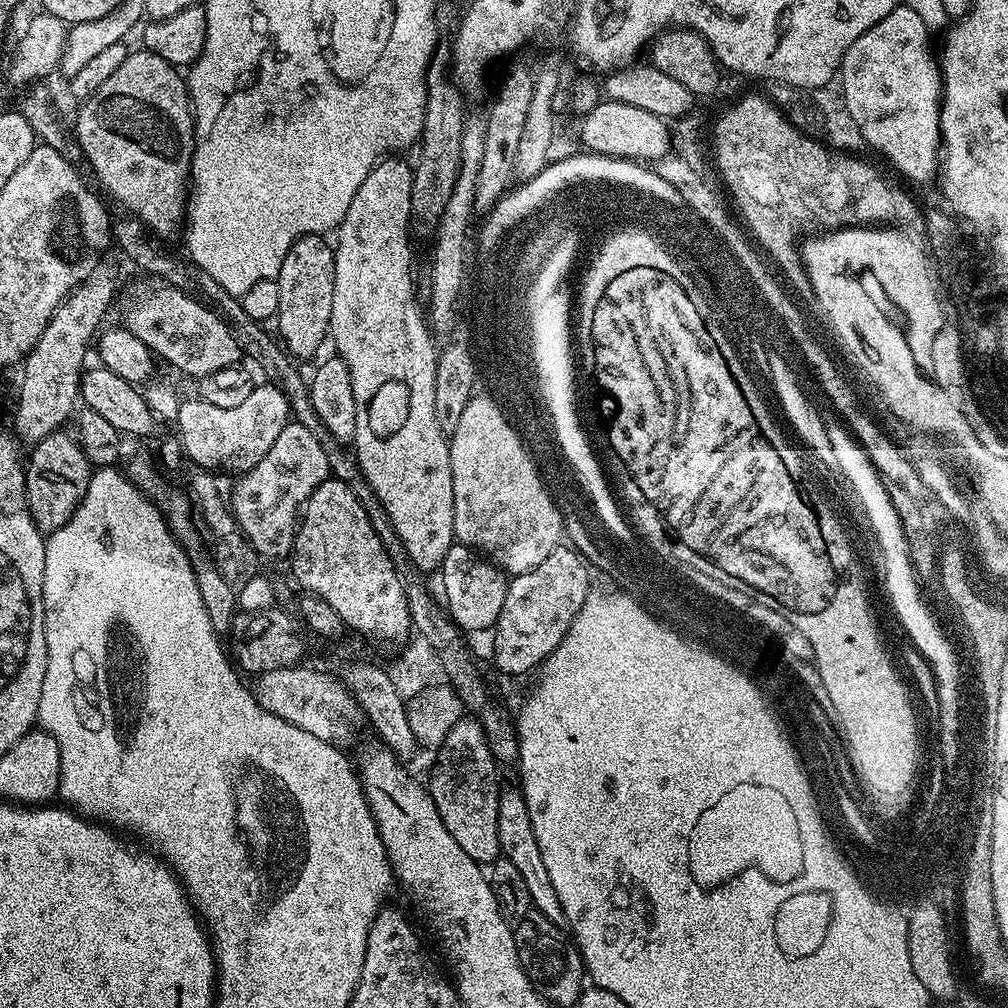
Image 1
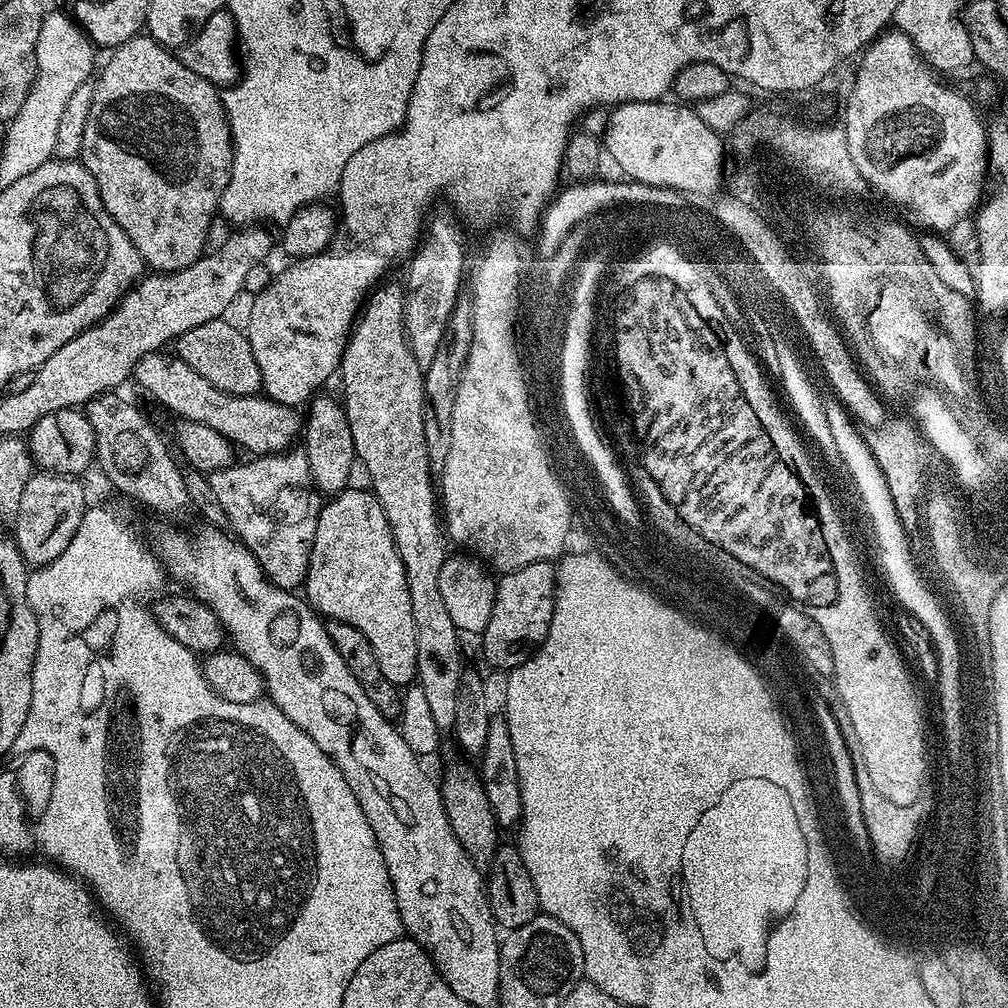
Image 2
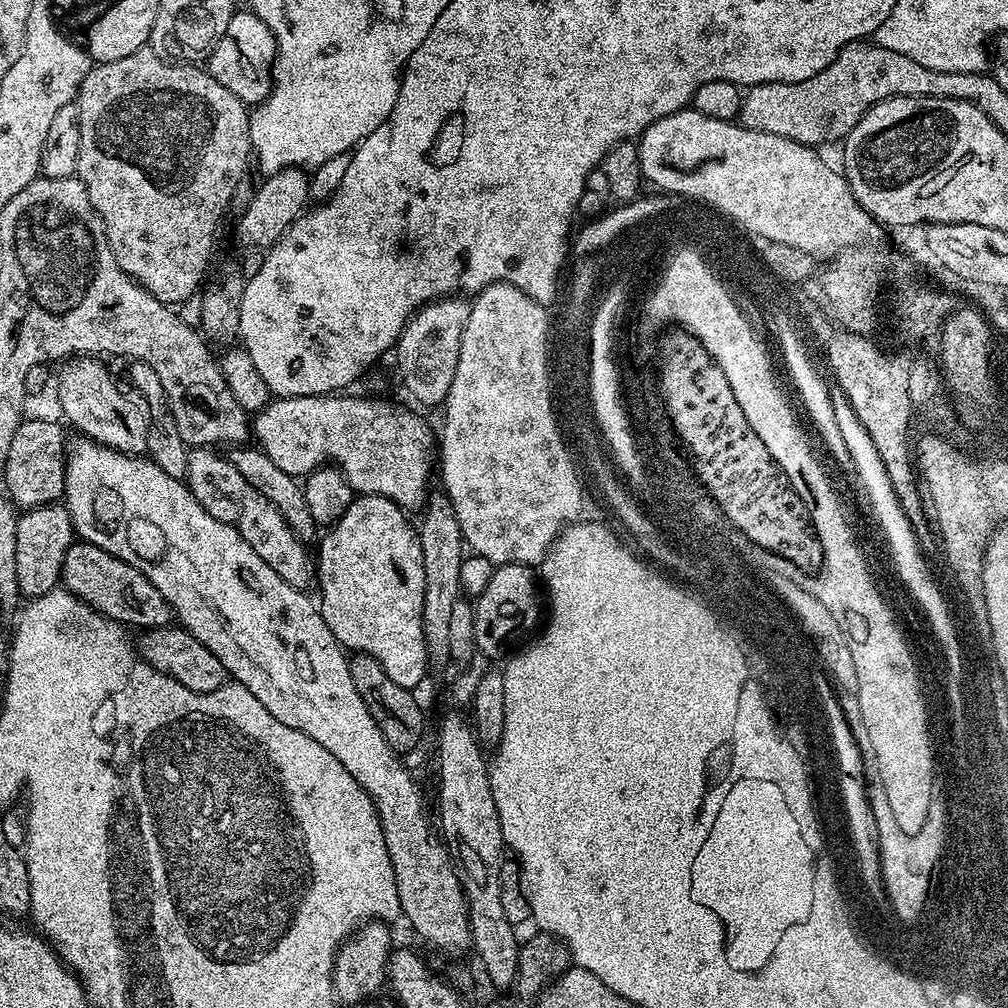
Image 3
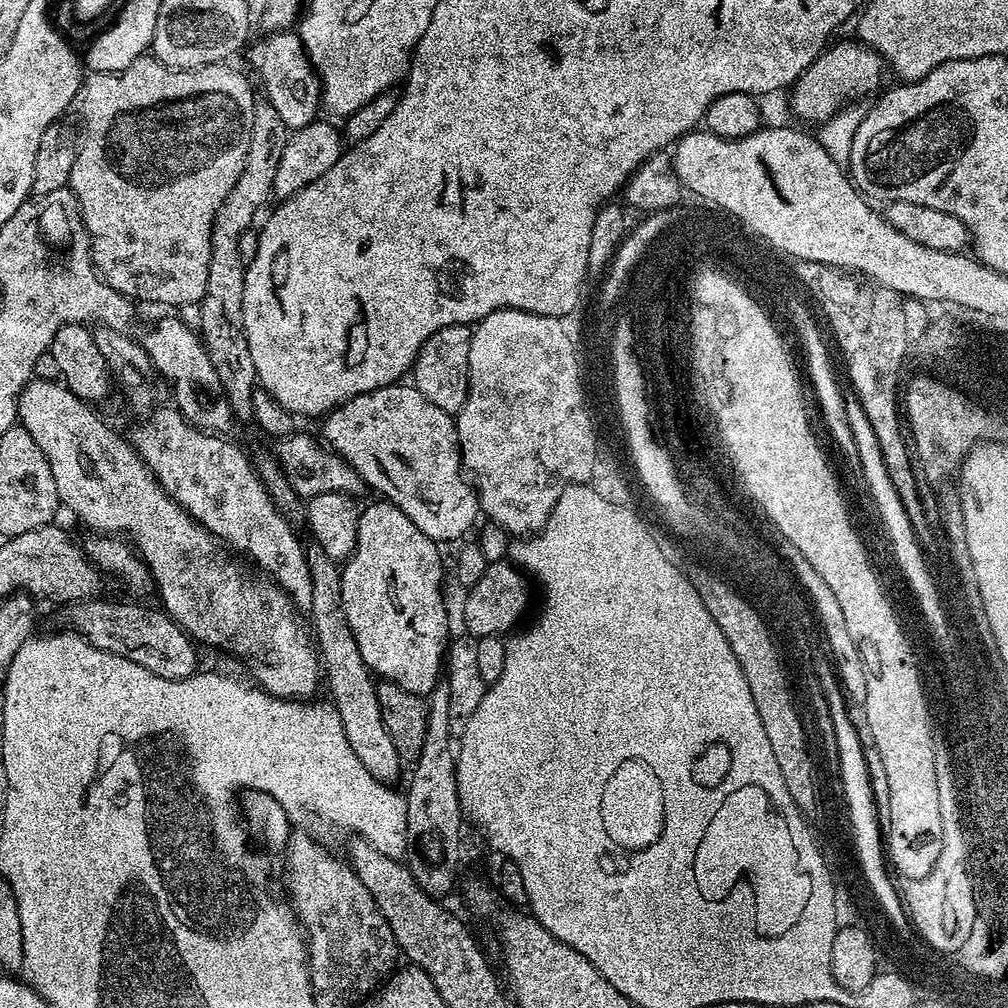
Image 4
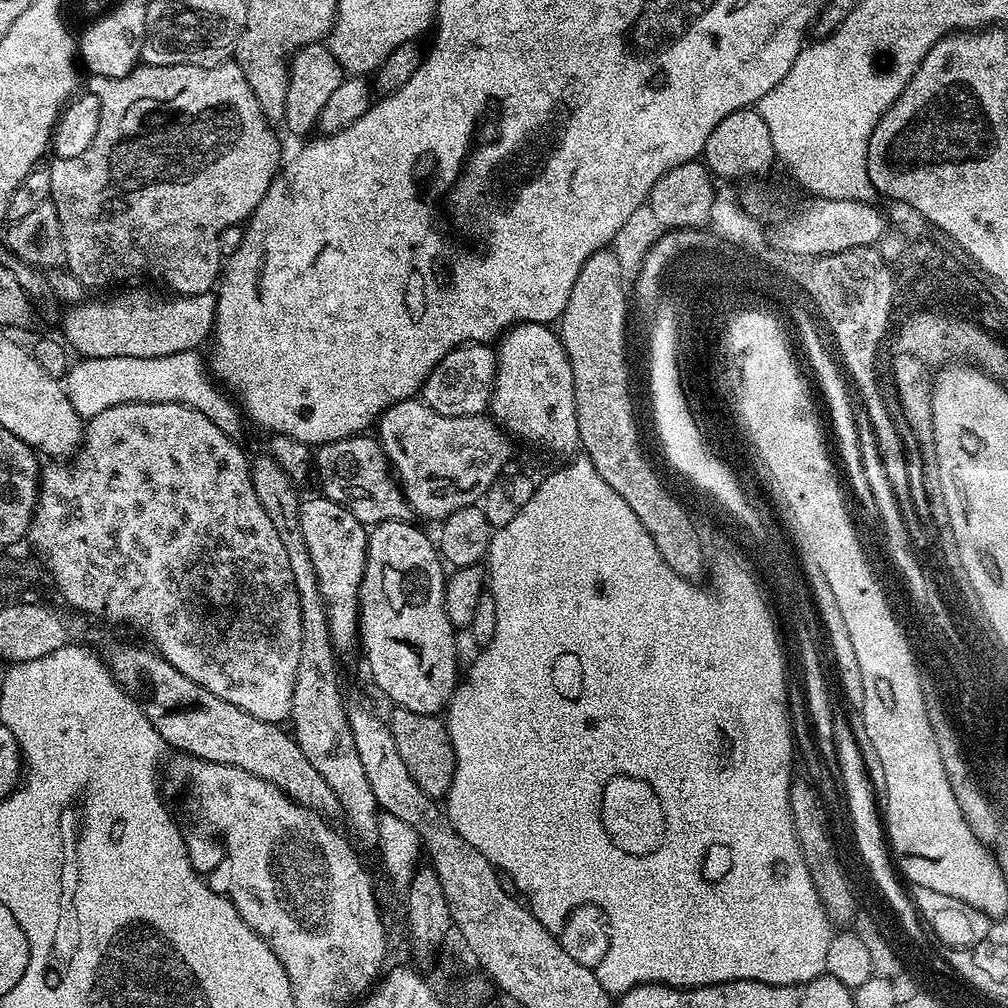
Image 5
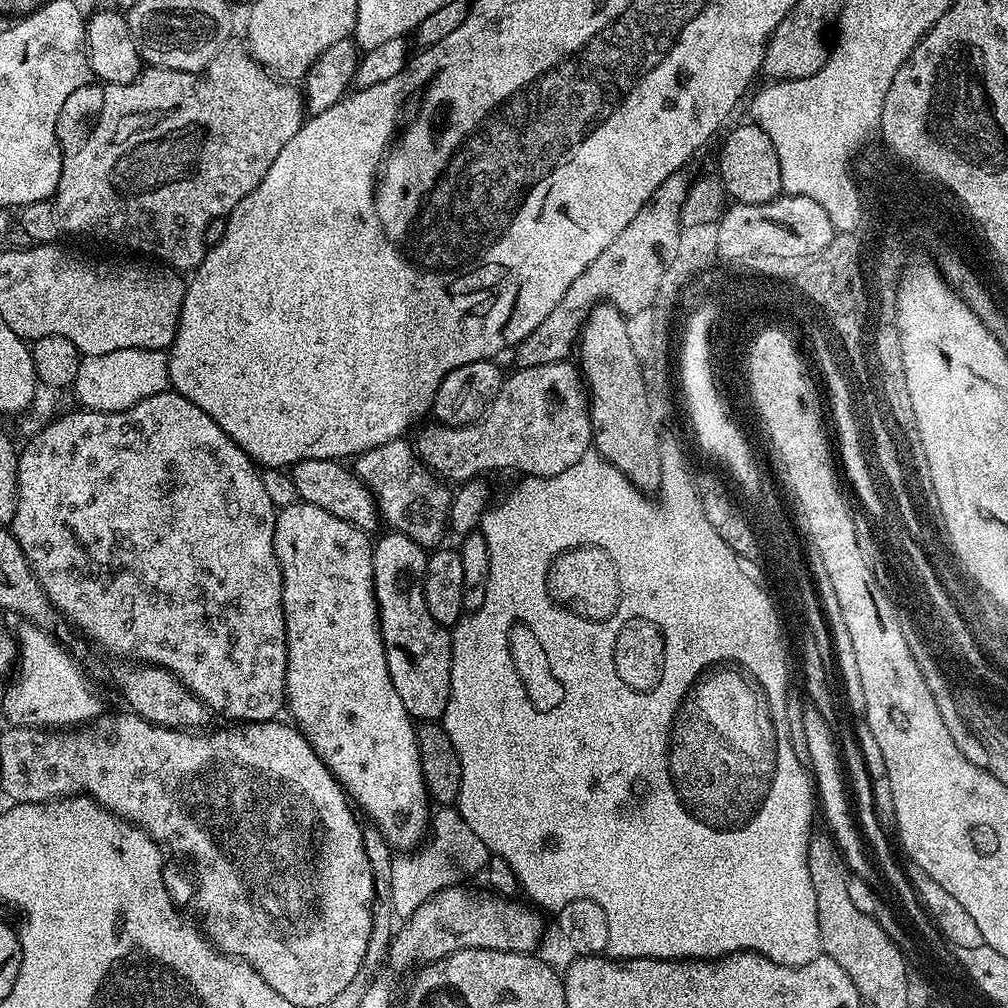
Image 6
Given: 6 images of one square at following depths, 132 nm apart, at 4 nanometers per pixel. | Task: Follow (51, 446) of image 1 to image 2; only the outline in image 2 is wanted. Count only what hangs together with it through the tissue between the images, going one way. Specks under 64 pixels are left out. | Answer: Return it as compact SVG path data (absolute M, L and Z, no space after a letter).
M43 470L37 471L30 482L26 482L14 521L14 539L24 563L33 569L54 562L54 558L58 558L58 554L70 546L70 538L78 534L78 526L82 526L86 511L84 488L80 482L75 476Z

